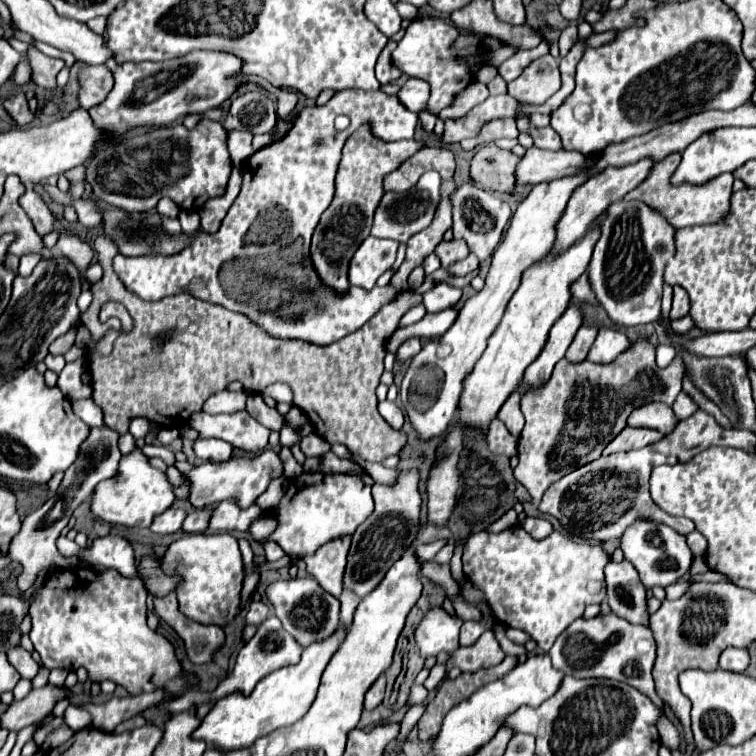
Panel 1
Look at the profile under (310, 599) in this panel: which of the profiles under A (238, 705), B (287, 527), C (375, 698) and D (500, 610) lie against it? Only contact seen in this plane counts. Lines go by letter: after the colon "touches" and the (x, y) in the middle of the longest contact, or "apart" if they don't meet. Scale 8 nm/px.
A: touches (320, 640)
B: apart
C: apart
D: apart

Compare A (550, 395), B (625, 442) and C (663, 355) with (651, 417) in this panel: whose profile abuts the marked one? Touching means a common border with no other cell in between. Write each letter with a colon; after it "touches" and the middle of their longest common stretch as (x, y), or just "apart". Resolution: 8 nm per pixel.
A: touches (646, 404)
B: touches (647, 428)
C: apart

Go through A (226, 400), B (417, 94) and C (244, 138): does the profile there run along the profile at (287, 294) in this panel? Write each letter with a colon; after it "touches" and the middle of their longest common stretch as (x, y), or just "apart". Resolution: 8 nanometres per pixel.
A: apart
B: touches (403, 105)
C: touches (247, 160)

